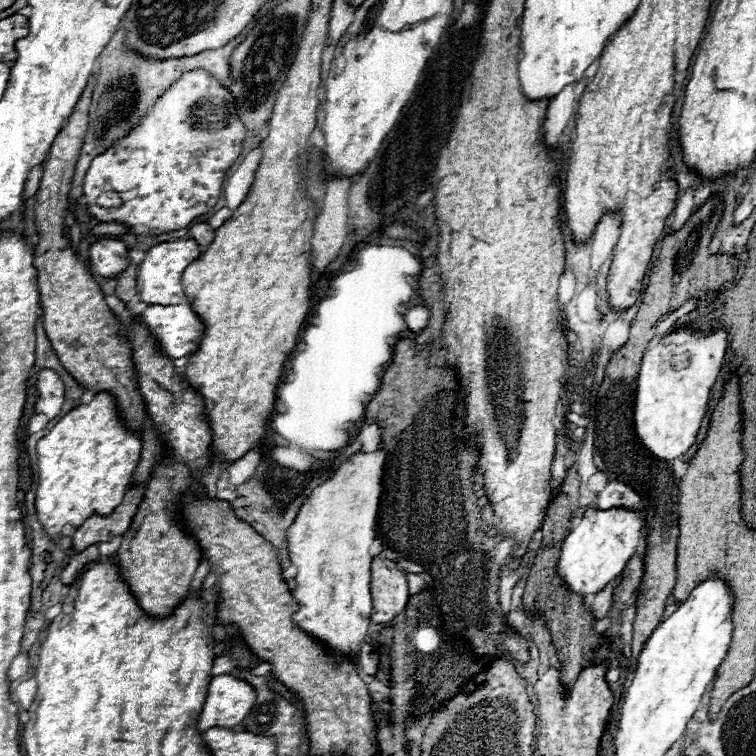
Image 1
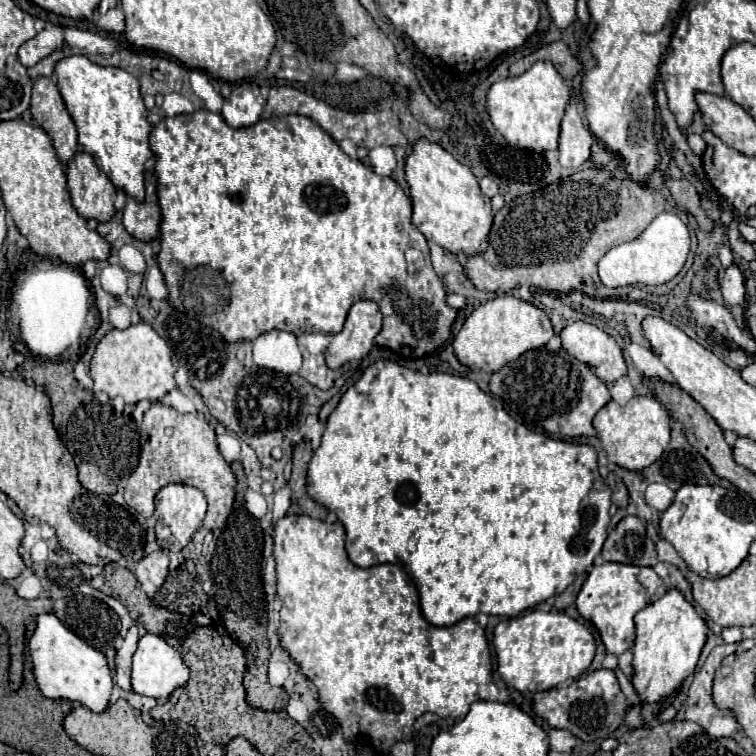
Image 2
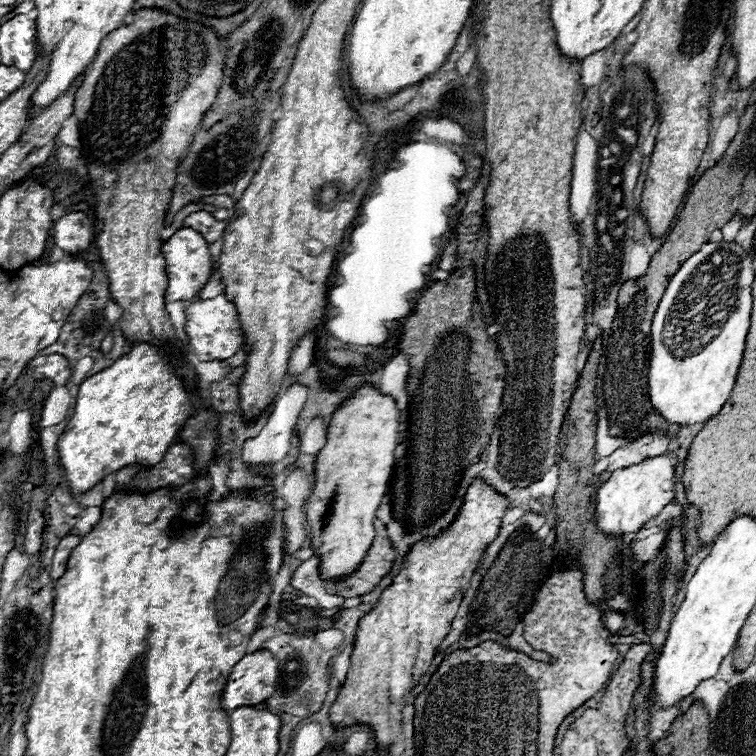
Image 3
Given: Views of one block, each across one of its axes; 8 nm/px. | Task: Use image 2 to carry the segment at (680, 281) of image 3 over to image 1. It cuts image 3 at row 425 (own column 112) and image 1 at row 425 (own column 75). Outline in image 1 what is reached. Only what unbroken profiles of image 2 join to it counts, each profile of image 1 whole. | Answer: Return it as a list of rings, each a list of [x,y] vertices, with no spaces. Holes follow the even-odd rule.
[[[690,328],[670,332],[644,352],[638,372],[634,430],[640,446],[656,460],[674,460],[690,450],[698,440],[698,432],[708,410],[712,386],[726,356],[726,332],[710,336],[696,334]]]

